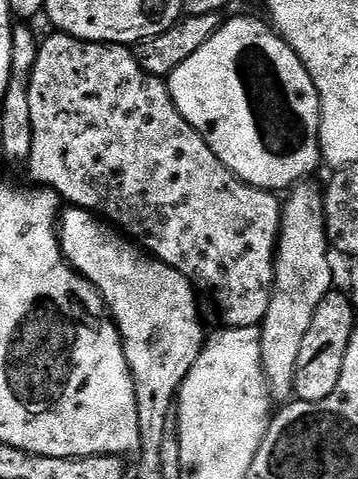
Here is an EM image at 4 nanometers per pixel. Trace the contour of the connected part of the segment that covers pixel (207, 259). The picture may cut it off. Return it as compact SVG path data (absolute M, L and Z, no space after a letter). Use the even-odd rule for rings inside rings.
M56 30L56 31L53 31L53 32L52 32L52 33L51 33L51 34L52 34L52 35L53 35L53 36L48 36L48 37L46 37L46 38L45 38L45 40L44 40L44 38L43 38L43 39L41 39L41 40L40 40L40 41L39 41L39 48L38 48L38 50L37 50L37 61L36 61L36 62L34 62L34 66L33 66L33 70L32 70L32 76L31 76L31 77L30 77L30 78L29 78L29 102L30 102L30 119L31 119L31 125L32 125L32 126L33 126L33 146L32 146L32 154L31 154L31 157L30 157L30 159L29 159L29 160L28 160L28 161L27 161L27 164L26 164L26 168L28 168L28 172L29 172L29 174L30 174L30 175L32 175L32 180L31 180L31 183L32 183L32 184L33 184L33 185L36 185L36 186L39 186L39 187L41 187L41 188L47 188L47 189L49 189L49 190L51 190L51 191L53 191L53 192L55 192L55 193L56 193L56 195L57 195L57 196L59 196L59 197L60 197L60 199L61 199L61 201L63 201L63 203L64 203L64 204L65 204L65 205L68 205L68 206L71 206L71 207L73 207L73 208L85 208L85 209L86 209L86 210L87 210L87 212L94 212L94 213L96 213L96 215L97 215L97 216L99 216L99 217L101 217L101 218L103 218L103 219L105 219L105 220L107 220L107 221L108 221L108 223L109 223L109 224L111 224L111 225L113 225L113 226L115 226L115 227L116 227L116 228L117 228L117 229L119 229L119 231L121 231L121 232L123 232L123 233L124 233L124 235L125 235L125 236L127 236L127 237L129 237L129 238L131 238L131 239L132 239L132 240L133 240L133 241L135 241L135 243L137 243L137 244L139 244L139 245L140 245L140 247L141 247L141 248L143 248L143 249L144 249L144 251L145 251L145 252L147 252L147 253L149 253L149 254L151 254L151 255L153 255L153 256L155 256L155 257L156 257L156 259L158 259L158 260L160 260L160 261L161 261L161 262L163 262L163 263L164 263L164 264L165 264L165 265L166 265L166 266L170 266L170 267L171 267L171 268L173 268L173 269L174 269L174 270L178 270L178 274L182 274L182 275L183 275L183 276L184 276L184 277L185 277L185 278L187 278L187 279L188 279L188 280L189 280L189 282L190 282L190 283L191 283L191 284L192 284L192 287L193 287L193 288L195 288L195 289L196 289L196 291L197 291L197 293L198 293L198 296L199 296L199 299L200 299L200 300L201 300L201 301L202 301L202 304L203 304L203 307L204 307L204 308L205 308L205 309L206 309L206 312L207 312L207 308L206 308L206 307L208 307L208 312L209 312L209 314L210 314L210 315L212 315L212 316L217 316L217 318L218 318L218 319L220 319L220 320L221 320L221 322L222 322L222 323L221 323L221 325L223 325L223 327L224 327L224 328L242 328L242 329L245 329L245 330L247 330L247 329L249 329L249 328L254 328L254 327L257 327L257 325L259 325L259 324L260 324L260 323L261 323L261 321L263 321L263 319L264 319L264 315L265 315L265 314L266 314L266 310L267 310L267 309L268 309L268 301L269 301L269 300L271 300L271 298L272 298L272 290L273 290L273 287L274 287L274 277L275 277L275 274L276 274L276 244L277 244L277 242L279 242L279 241L280 241L280 218L281 218L281 215L282 215L282 200L281 200L281 197L279 197L279 198L278 198L278 197L276 197L276 196L279 196L279 195L277 195L277 193L276 193L276 192L275 192L275 191L272 191L272 190L269 190L269 189L267 189L267 188L256 188L256 187L254 187L254 186L253 186L253 185L252 185L252 184L245 184L245 183L244 183L244 181L243 181L243 180L240 180L240 179L238 179L238 177L237 177L237 176L235 176L235 175L234 175L234 173L232 173L232 171L230 171L230 169L229 169L229 168L228 168L228 167L227 167L227 166L225 166L225 165L224 165L224 163L222 163L222 162L221 162L221 160L219 160L219 159L218 159L218 158L217 158L217 157L216 157L216 155L215 155L215 154L214 154L214 150L210 150L210 146L209 146L209 145L208 145L208 143L207 143L207 142L205 142L205 140L204 140L204 139L203 139L203 138L201 138L201 137L200 137L200 135L199 135L199 134L198 134L198 130L194 130L194 126L190 126L190 122L186 122L186 118L182 118L182 114L181 114L181 113L180 113L180 111L179 111L179 110L178 110L178 106L174 106L174 98L173 98L173 97L172 97L172 95L171 95L171 94L170 94L170 90L169 90L169 89L168 89L168 86L167 86L167 83L165 83L165 81L164 81L164 80L163 80L163 79L161 79L161 77L158 77L158 76L152 76L152 75L150 75L150 74L149 74L149 73L148 73L148 72L147 72L147 71L146 71L146 70L142 70L142 66L141 66L141 65L140 65L140 63L139 63L139 62L138 62L138 58L137 58L137 57L136 57L136 53L135 53L135 51L133 51L133 49L132 49L132 48L131 48L131 47L128 47L128 46L125 46L125 45L122 45L122 44L99 44L99 43L98 43L98 42L90 42L90 41L89 41L89 40L79 40L79 39L78 39L78 38L74 38L74 37L73 37L73 36L67 36L67 35L66 35L66 34L65 34L65 32L61 32L61 31L59 31L59 30Z

